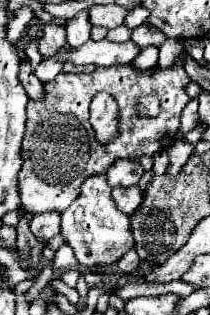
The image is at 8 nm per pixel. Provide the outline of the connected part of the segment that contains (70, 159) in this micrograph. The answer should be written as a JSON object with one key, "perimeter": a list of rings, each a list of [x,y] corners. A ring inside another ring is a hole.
{"perimeter":[[[177,58],[175,66],[169,70],[149,68],[133,70],[129,66],[109,66],[97,68],[91,74],[57,74],[55,80],[45,82],[45,98],[41,102],[31,100],[27,106],[27,130],[23,138],[23,168],[19,174],[19,194],[21,204],[27,212],[63,212],[67,210],[85,178],[105,172],[115,160],[129,158],[139,160],[141,156],[153,156],[167,144],[175,142],[179,132],[179,118],[189,102],[185,86],[189,76]],[[97,92],[109,92],[121,112],[119,136],[107,144],[99,144],[93,128],[89,124],[89,102]],[[141,96],[157,96],[161,100],[161,110],[155,118],[137,114],[137,100]]]}

